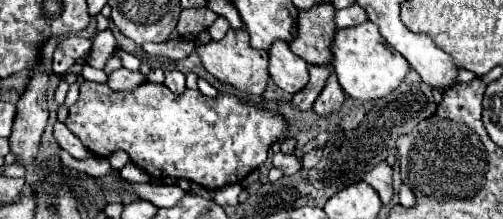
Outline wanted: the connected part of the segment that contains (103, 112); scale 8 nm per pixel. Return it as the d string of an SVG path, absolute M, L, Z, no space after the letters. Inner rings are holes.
M88 80L80 84L80 98L70 108L66 126L88 150L102 158L108 158L116 150L124 150L138 168L148 172L150 178L186 178L206 190L220 190L242 182L250 172L266 162L270 146L276 140L284 140L290 128L282 114L244 102L234 94L218 94L216 98L210 98L196 88L176 96L172 90L164 88L164 84L154 82L144 82L132 92L114 92L106 84Z

